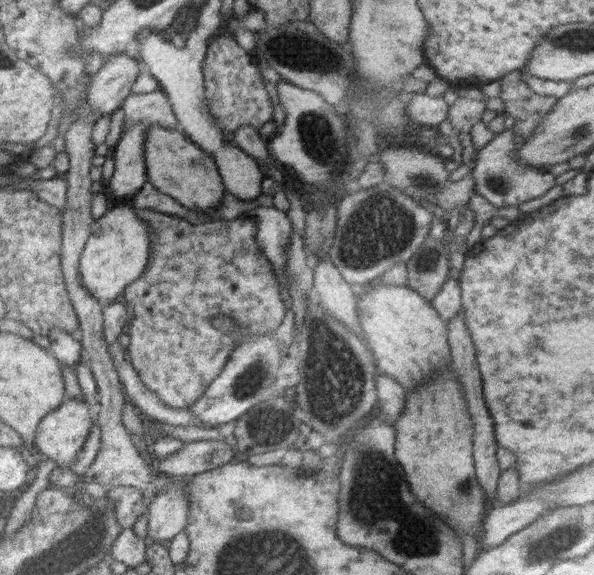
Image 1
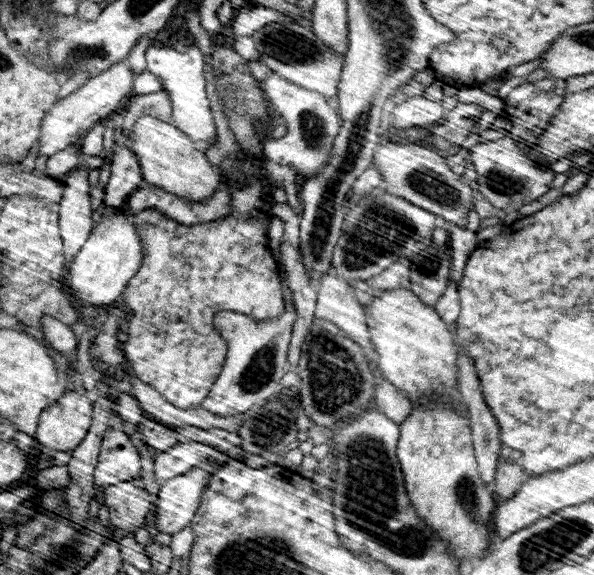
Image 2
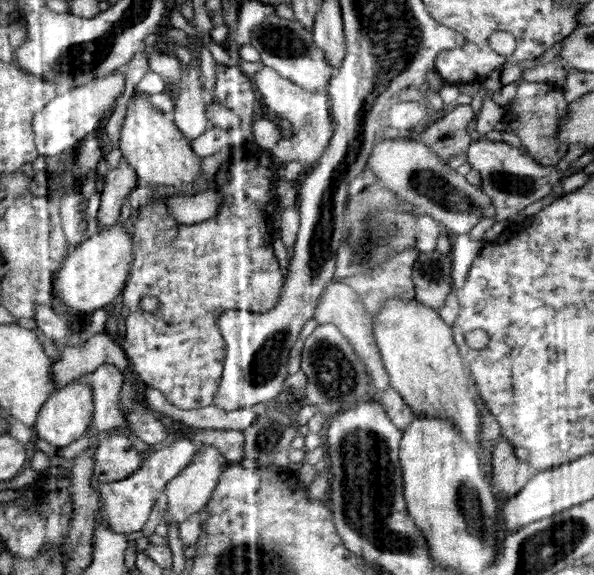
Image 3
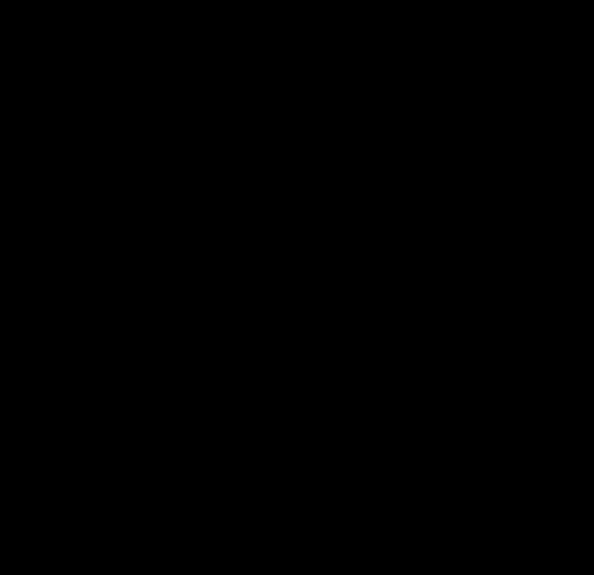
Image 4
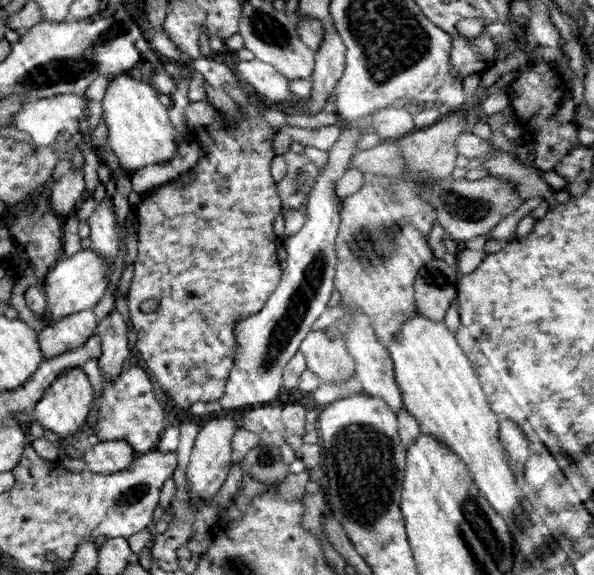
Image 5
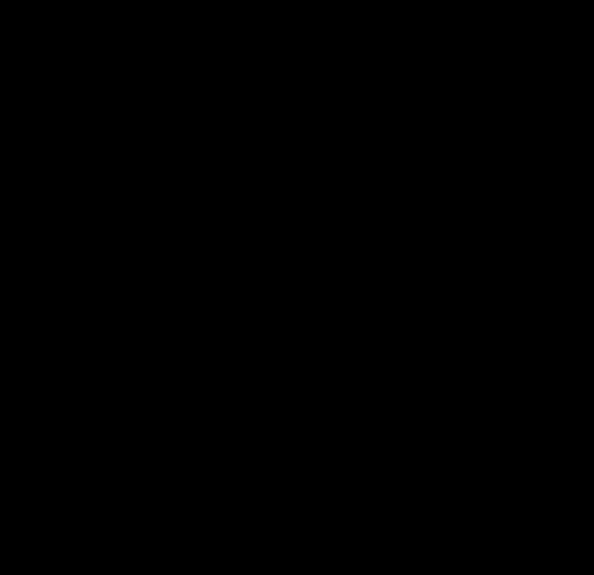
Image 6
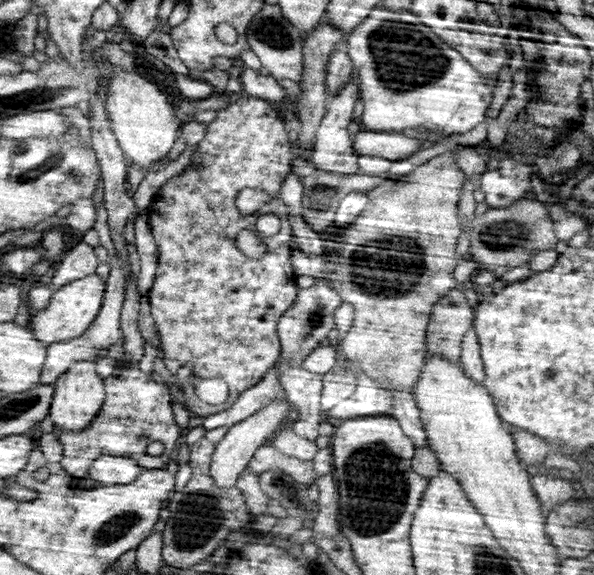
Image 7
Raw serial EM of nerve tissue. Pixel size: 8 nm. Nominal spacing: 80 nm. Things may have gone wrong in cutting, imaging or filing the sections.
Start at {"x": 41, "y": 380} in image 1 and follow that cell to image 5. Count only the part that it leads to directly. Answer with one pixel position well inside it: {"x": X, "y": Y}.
{"x": 3, "y": 352}

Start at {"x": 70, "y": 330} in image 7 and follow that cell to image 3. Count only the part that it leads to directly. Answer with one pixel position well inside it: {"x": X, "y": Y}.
{"x": 94, "y": 273}

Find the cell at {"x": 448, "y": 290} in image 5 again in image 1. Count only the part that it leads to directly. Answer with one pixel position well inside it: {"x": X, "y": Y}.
{"x": 427, "y": 271}

